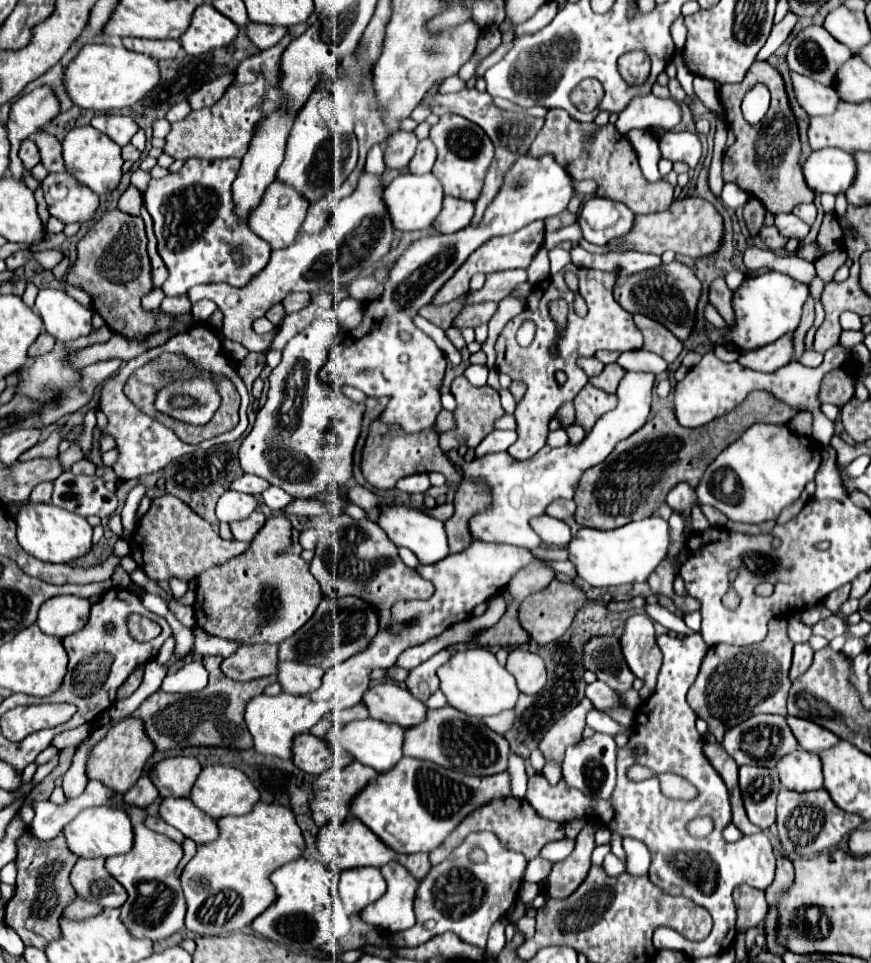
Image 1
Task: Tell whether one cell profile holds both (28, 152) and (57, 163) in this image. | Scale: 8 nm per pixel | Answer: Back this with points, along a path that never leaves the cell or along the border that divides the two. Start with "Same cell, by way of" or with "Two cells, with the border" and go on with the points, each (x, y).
Two cells, with the border (32, 137), (34, 143), (36, 144), (36, 147), (38, 147), (39, 149), (41, 162)

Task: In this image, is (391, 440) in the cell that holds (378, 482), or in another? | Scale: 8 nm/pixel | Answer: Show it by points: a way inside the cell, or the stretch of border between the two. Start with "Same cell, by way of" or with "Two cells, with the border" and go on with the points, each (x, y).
Same cell, by way of (377, 468)

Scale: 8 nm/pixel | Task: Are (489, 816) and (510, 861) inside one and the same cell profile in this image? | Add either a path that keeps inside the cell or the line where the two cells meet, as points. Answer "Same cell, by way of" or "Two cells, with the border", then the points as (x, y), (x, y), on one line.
Two cells, with the border (460, 846), (468, 838), (468, 835), (490, 832), (495, 835), (495, 838), (499, 839), (499, 842), (506, 849), (517, 851), (529, 862)

